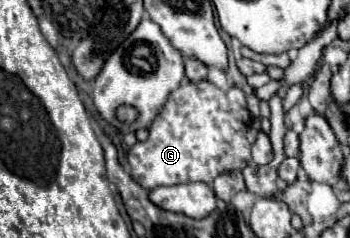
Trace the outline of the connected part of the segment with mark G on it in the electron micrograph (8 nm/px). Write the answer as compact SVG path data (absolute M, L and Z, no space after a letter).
M183 81L155 117L149 139L131 147L127 157L131 177L141 187L155 189L187 181L211 185L221 173L241 171L251 163L251 143L245 139L249 121L247 101L241 89L231 87L229 91L221 91L207 81Z

